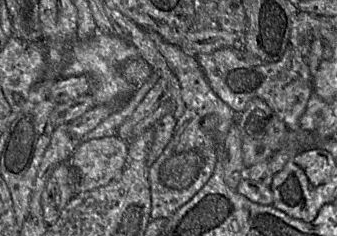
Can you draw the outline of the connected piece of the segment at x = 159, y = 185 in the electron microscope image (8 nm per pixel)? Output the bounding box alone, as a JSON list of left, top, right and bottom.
[147,40,237,220]

